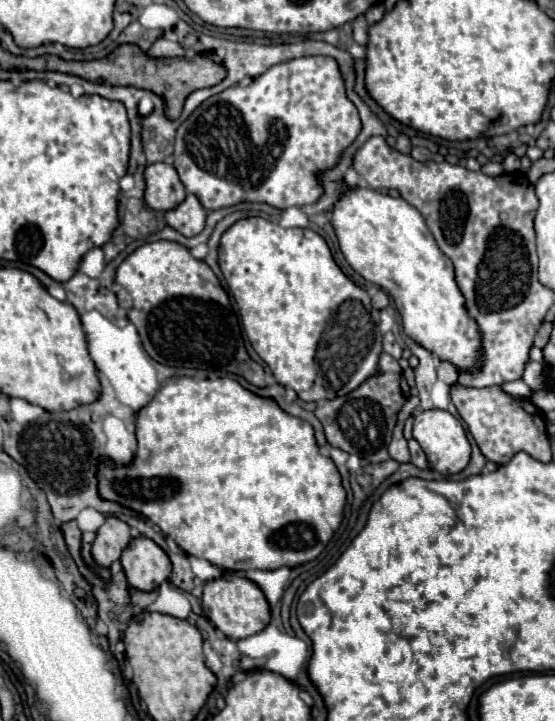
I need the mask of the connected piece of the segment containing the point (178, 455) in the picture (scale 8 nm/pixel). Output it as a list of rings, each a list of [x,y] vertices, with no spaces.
[[[181,376],[181,378],[171,378],[171,380],[163,382],[161,388],[155,392],[153,400],[151,400],[145,408],[139,408],[139,410],[137,410],[137,414],[135,414],[135,436],[137,436],[137,452],[135,452],[135,458],[133,458],[129,464],[117,464],[117,462],[113,462],[113,460],[101,460],[101,462],[99,462],[99,466],[97,466],[97,488],[99,488],[99,496],[101,496],[103,500],[117,502],[117,504],[121,504],[121,506],[125,506],[125,508],[131,508],[131,510],[143,514],[151,524],[157,524],[165,536],[173,538],[173,540],[177,542],[177,546],[179,546],[185,554],[189,554],[189,556],[203,558],[203,560],[207,560],[207,562],[213,564],[213,566],[219,566],[219,568],[223,568],[223,570],[235,570],[235,572],[239,572],[239,570],[241,570],[241,572],[247,572],[247,570],[277,570],[277,568],[281,568],[281,566],[293,568],[293,566],[297,566],[297,564],[305,564],[305,562],[317,558],[317,556],[321,554],[321,550],[325,548],[325,544],[331,540],[333,532],[335,532],[335,530],[339,528],[339,524],[341,524],[343,506],[345,506],[345,490],[343,490],[343,486],[341,486],[341,476],[339,476],[337,468],[333,466],[333,460],[319,454],[319,446],[317,446],[317,442],[315,442],[315,434],[313,434],[311,424],[307,424],[307,422],[301,420],[301,418],[289,416],[289,414],[283,412],[273,400],[269,400],[269,398],[259,398],[259,396],[251,394],[249,390],[245,390],[245,388],[243,388],[237,380],[233,380],[233,378],[223,376],[223,378],[215,378],[215,380],[195,380],[195,378]]]

